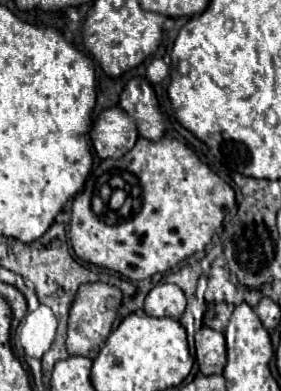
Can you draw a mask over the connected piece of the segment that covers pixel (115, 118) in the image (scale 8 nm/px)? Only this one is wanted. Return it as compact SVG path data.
M120 108L102 110L90 130L94 150L100 158L122 158L138 140L134 120Z

